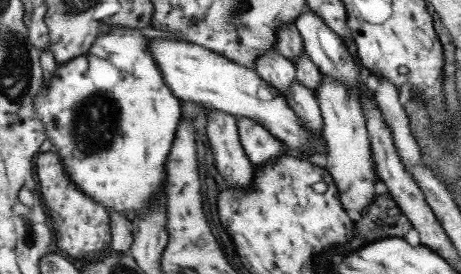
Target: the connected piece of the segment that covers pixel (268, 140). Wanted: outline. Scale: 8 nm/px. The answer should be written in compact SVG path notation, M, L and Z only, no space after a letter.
M238 116L236 123L239 143L251 166L262 166L262 163L276 156L289 153L286 144L281 143L278 138L253 119Z

